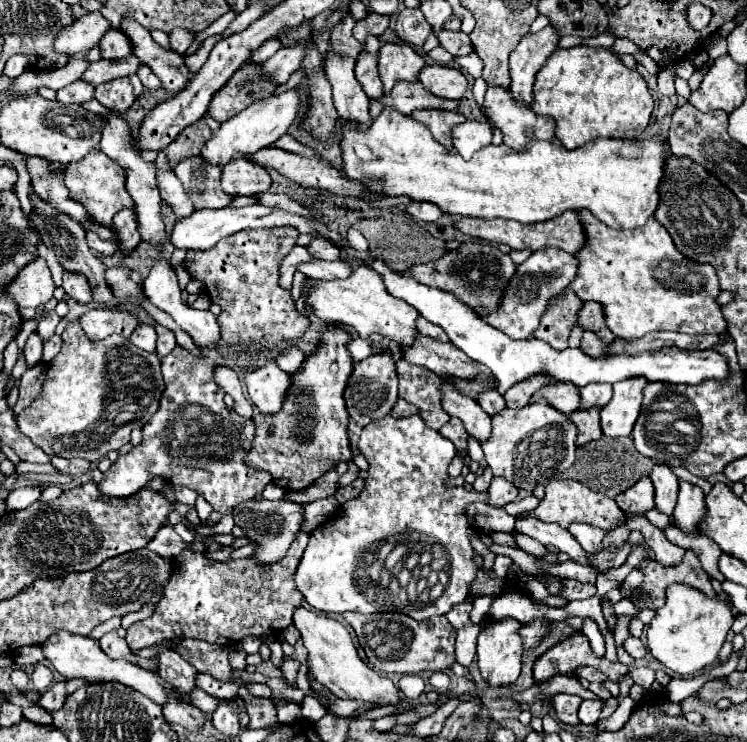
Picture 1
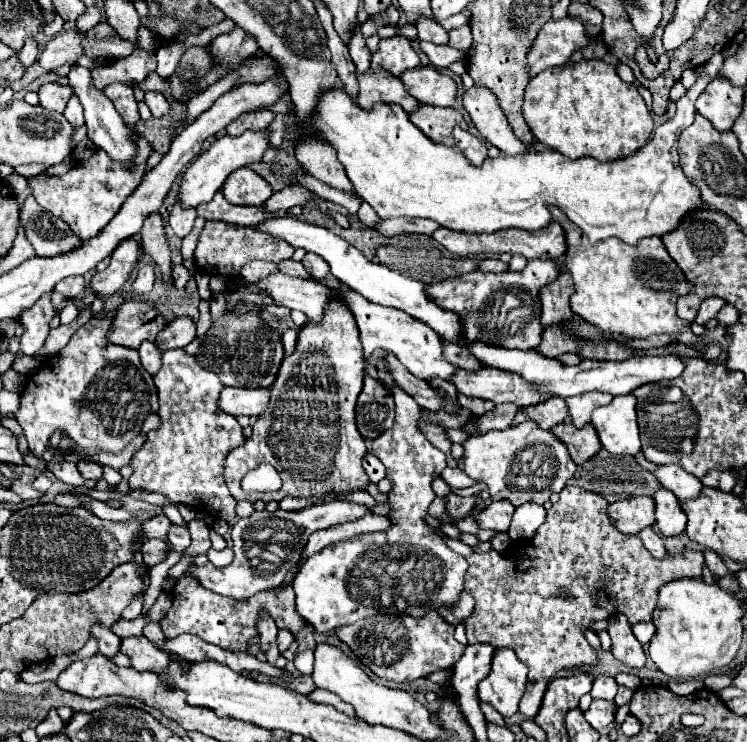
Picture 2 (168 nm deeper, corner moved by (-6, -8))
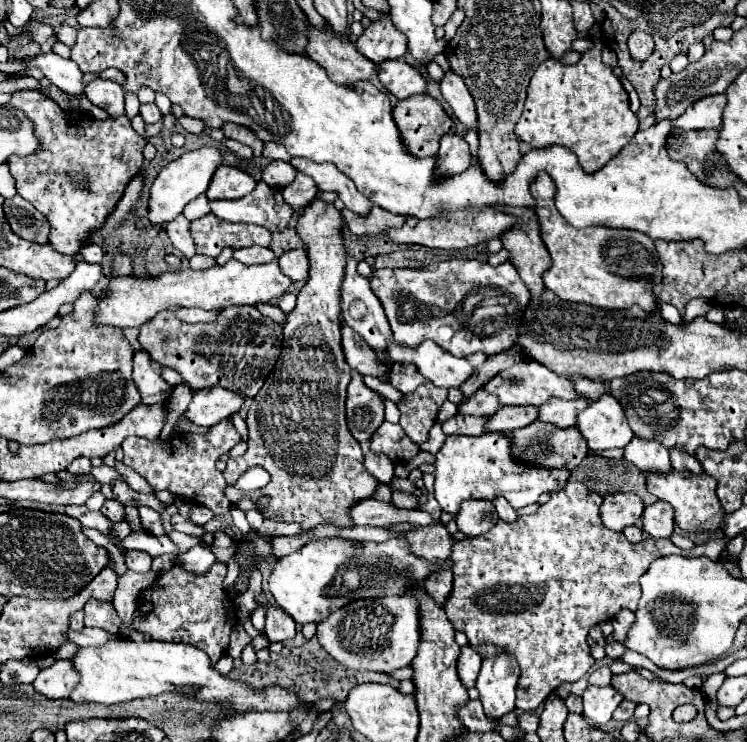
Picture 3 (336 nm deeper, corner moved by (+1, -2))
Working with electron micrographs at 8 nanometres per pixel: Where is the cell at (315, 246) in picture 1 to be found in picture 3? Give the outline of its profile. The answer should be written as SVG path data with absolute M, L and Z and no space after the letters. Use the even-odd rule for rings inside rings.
M296 248L296 250L288 250L284 252L280 258L278 258L278 264L280 264L280 270L292 278L292 282L298 282L298 280L306 280L308 278L308 256L306 256L306 250L304 248Z

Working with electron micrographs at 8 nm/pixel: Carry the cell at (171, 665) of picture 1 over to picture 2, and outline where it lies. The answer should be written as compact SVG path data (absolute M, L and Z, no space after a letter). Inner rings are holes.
M145 636L125 638L121 642L121 652L131 658L133 668L137 668L137 670L167 672L167 664L171 664L169 654L159 650L159 648L155 648Z

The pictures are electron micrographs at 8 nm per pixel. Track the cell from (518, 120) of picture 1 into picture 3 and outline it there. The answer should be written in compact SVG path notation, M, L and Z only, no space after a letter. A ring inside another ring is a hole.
M448 70L440 82L440 92L444 96L444 100L450 104L454 116L466 126L466 128L476 128L476 106L474 100L468 92L468 88L464 86L464 80L454 74L452 70Z

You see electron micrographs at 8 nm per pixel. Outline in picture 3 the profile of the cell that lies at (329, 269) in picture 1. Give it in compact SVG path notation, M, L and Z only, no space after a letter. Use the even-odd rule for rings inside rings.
M252 246L252 248L240 248L234 252L234 260L242 264L262 264L262 262L272 262L276 260L274 252L270 248L262 246Z

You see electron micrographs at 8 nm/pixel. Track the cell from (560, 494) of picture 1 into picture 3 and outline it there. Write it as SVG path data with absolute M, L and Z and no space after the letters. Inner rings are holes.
M568 482L560 492L554 492L550 494L550 500L546 504L542 504L534 514L530 516L520 516L516 522L504 522L504 520L498 520L496 526L478 536L478 538L464 538L460 542L456 542L452 546L452 554L450 554L450 562L452 562L452 572L454 572L454 582L452 582L452 596L448 596L448 602L444 604L444 612L448 616L448 620L452 622L454 630L458 632L464 632L468 636L468 642L470 646L480 654L480 658L488 658L488 656L496 656L500 652L504 654L512 654L516 660L518 660L518 666L520 666L520 680L518 680L518 688L516 688L516 701L515 706L520 710L536 710L538 706L544 704L544 700L554 692L558 690L564 682L576 682L576 680L570 680L570 678L578 678L578 676L564 676L564 674L574 674L574 672L564 672L564 668L570 664L576 664L580 666L580 646L584 646L584 640L588 636L588 630L590 628L600 624L600 622L606 622L610 620L614 614L618 614L622 608L628 608L628 610L636 610L638 606L638 600L640 600L640 582L638 578L648 570L648 566L660 558L660 556L668 556L668 554L684 554L684 556L708 556L712 560L718 560L720 552L726 550L728 546L728 538L714 538L710 540L708 544L700 544L692 550L680 550L676 548L668 538L666 540L656 540L656 538L646 538L642 540L640 544L632 544L624 538L622 532L612 532L608 528L602 526L600 522L600 496L592 490L588 490L584 484L580 482Z

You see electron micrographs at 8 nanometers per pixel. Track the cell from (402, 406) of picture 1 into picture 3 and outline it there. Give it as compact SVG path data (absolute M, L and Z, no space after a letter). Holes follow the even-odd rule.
M478 390L468 402L458 406L460 414L466 416L492 416L500 408L500 400L494 394L486 394L486 390Z

